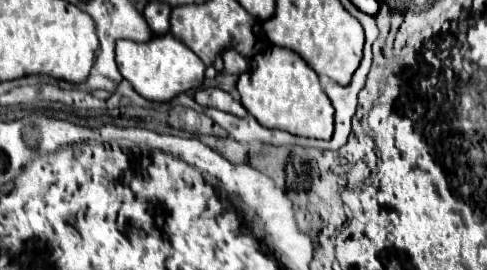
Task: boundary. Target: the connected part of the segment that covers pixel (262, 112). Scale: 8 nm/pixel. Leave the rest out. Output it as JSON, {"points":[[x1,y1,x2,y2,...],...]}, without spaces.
{"points":[[269,46,251,58,249,70,237,80,237,92,245,108,267,128,279,128,305,138,321,140,329,140,333,134,335,108,331,100,319,86,315,70,289,48]]}

